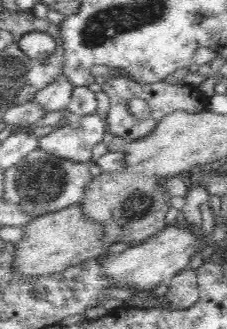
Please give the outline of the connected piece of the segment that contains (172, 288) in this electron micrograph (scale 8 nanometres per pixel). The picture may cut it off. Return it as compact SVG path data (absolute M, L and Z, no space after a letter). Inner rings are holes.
M187 268L171 278L168 290L164 295L172 308L191 308L199 300L198 276L196 271Z

